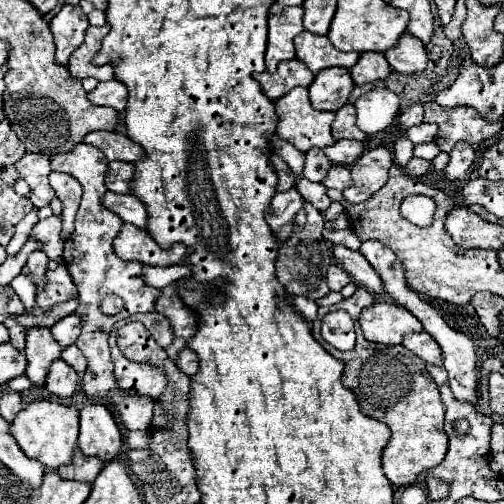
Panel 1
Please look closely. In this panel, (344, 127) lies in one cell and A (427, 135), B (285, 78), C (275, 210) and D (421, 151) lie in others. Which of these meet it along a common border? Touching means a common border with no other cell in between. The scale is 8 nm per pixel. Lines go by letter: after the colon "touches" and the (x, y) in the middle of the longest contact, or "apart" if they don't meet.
A: apart
B: apart
C: apart
D: apart

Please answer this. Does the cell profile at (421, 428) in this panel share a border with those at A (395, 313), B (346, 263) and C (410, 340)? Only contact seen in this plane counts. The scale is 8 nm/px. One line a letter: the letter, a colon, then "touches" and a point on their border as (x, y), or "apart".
A: touches (369, 339)
B: touches (366, 288)
C: touches (414, 353)

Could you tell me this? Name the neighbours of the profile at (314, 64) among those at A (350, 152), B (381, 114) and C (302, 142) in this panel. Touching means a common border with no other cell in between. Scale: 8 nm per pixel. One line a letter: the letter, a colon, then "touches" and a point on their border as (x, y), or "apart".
A: apart
B: apart
C: apart

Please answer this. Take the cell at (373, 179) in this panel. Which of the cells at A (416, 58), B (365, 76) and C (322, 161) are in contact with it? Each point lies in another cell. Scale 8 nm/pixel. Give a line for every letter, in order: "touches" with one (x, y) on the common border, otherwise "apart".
A: apart
B: apart
C: apart

